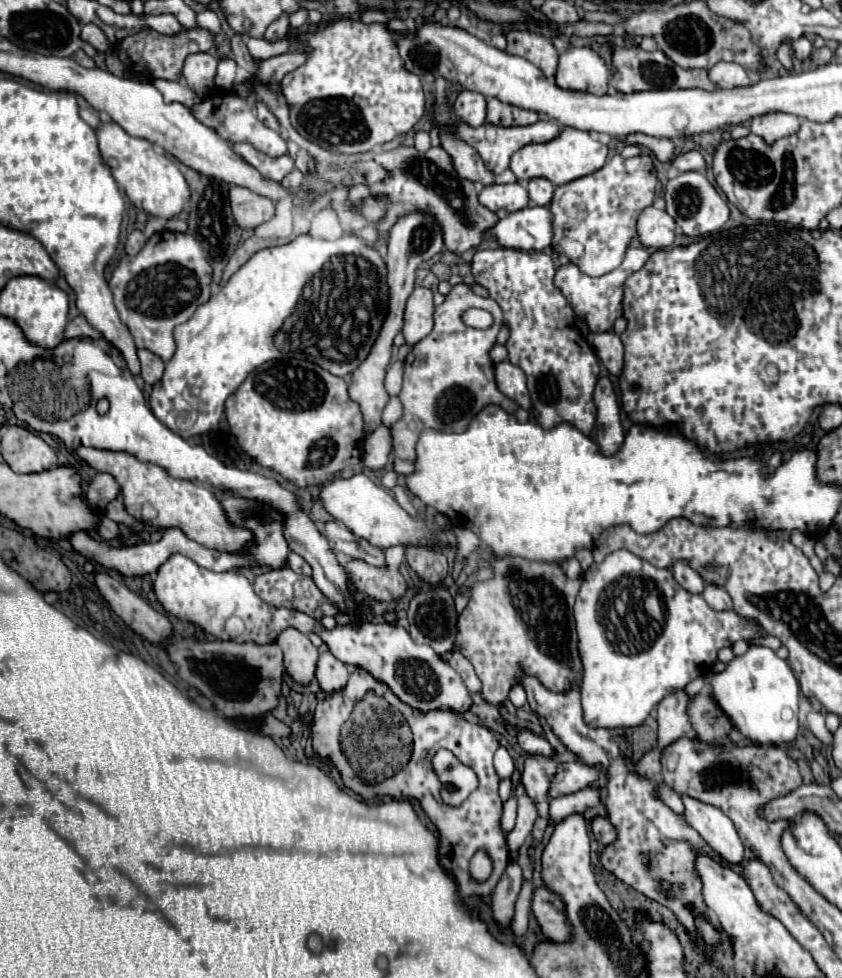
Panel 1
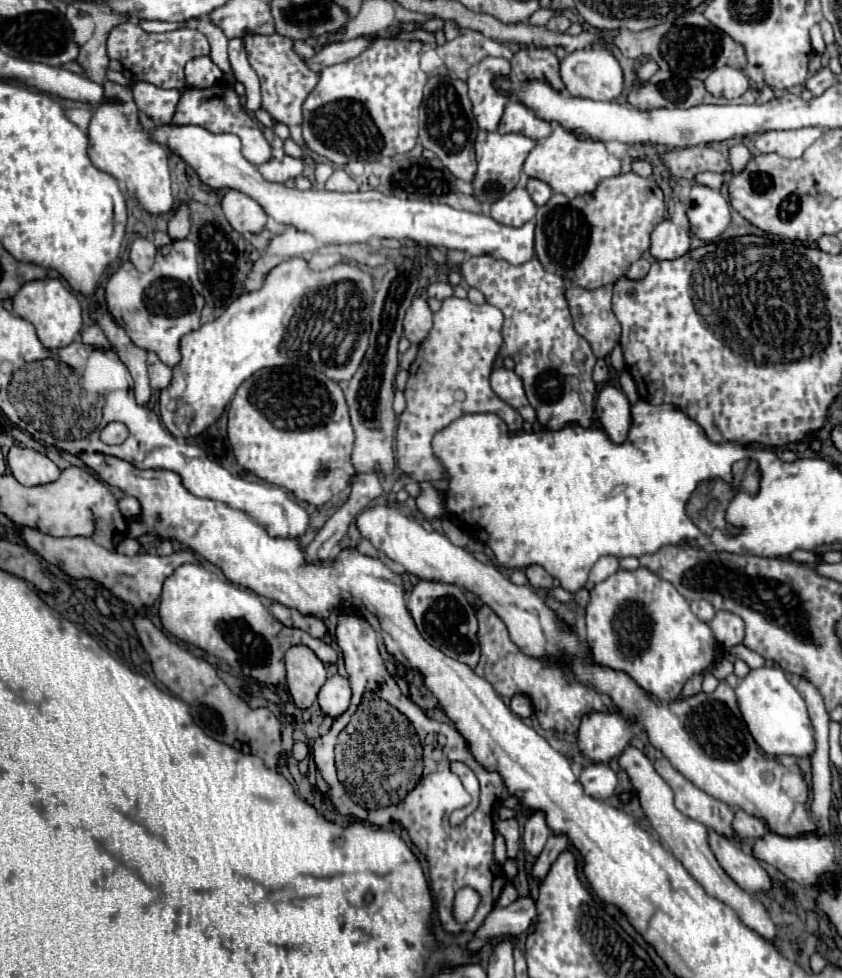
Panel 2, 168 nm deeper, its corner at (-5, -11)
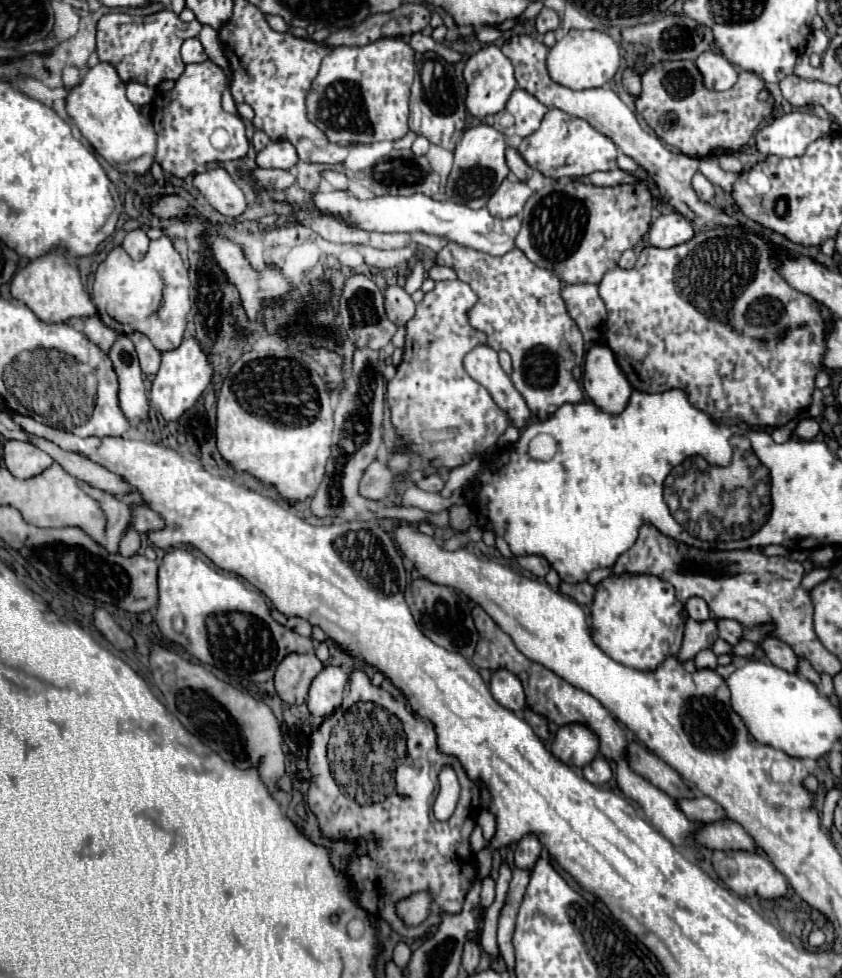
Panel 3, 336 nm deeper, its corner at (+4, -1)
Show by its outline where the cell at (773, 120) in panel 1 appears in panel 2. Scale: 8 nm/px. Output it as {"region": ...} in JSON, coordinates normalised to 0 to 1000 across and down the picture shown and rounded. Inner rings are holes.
{"region":[[[980,131],[913,133],[897,141],[897,151],[904,157],[925,157],[930,162],[949,162],[973,139],[977,139],[977,135]]]}

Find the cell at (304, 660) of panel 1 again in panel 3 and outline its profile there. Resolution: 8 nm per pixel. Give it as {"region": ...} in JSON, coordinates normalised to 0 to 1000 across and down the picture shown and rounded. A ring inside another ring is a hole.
{"region":[[[342,669],[328,683],[328,708],[340,720],[361,720],[368,697],[382,685],[382,677],[373,669]]]}

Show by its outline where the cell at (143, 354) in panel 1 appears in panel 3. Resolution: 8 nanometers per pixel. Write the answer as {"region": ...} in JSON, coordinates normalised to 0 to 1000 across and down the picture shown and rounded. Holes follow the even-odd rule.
{"region":[[[159,339],[154,342],[157,350],[162,352],[162,360],[164,360],[164,366],[166,366],[166,376],[173,384],[181,384],[188,380],[190,376],[190,360],[181,354],[181,350],[166,342],[166,339]]]}

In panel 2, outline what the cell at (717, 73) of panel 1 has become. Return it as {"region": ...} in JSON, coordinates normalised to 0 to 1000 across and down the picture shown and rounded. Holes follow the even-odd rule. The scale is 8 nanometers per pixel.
{"region":[[[852,70],[849,74],[844,74],[844,78],[840,78],[837,82],[837,90],[842,96],[852,98],[852,100],[878,100],[880,96],[885,96],[885,92],[890,90],[890,80],[885,78],[882,72],[873,72],[873,70]]]}

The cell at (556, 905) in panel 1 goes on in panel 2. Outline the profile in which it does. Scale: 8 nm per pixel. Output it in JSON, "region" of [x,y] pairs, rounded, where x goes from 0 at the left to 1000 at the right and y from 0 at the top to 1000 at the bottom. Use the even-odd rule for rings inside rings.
{"region":[[[619,918],[612,920],[605,926],[588,926],[581,937],[574,941],[569,951],[562,955],[559,963],[555,965],[555,973],[559,978],[567,978],[571,969],[583,961],[583,959],[595,959],[595,957],[614,957],[631,949],[635,945],[638,930],[635,922],[631,918]]]}

